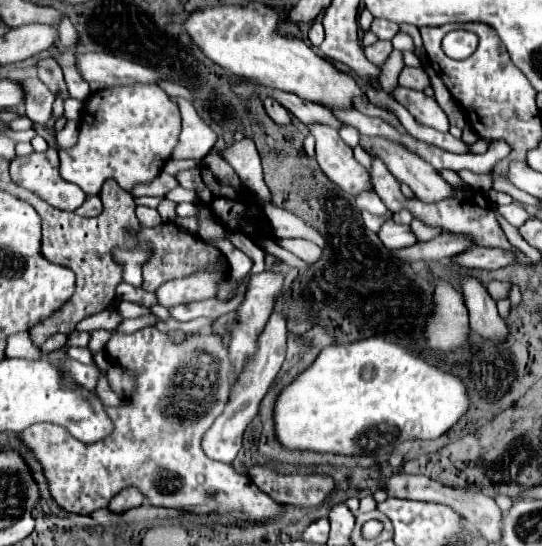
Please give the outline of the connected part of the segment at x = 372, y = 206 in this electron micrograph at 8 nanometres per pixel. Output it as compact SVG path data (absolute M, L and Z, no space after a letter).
M370 191L370 193L366 193L366 195L358 195L358 199L356 199L356 203L358 203L358 207L362 209L362 211L368 211L368 213L372 213L372 215L380 215L380 217L392 217L392 213L386 209L386 205L380 201L380 197L374 193L374 191Z

